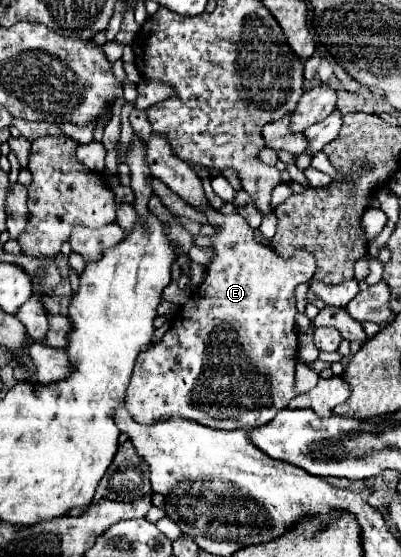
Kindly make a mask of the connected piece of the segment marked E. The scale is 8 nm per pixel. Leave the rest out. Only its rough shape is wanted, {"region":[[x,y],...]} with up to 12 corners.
{"region":[[151,134],[147,166],[217,228],[195,298],[137,356],[125,408],[249,430],[295,394],[283,260]]}

